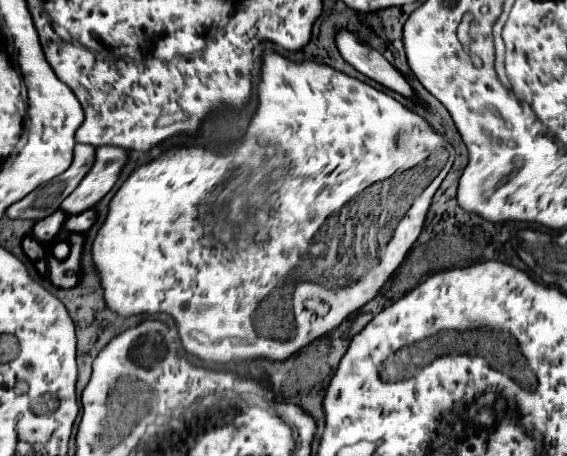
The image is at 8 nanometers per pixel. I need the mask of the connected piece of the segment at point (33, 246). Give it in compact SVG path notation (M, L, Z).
M27 236L27 238L25 238L25 242L23 242L23 250L25 250L25 254L27 254L33 262L41 260L41 258L43 258L43 254L45 254L43 246L41 246L35 238L31 238L31 236Z

